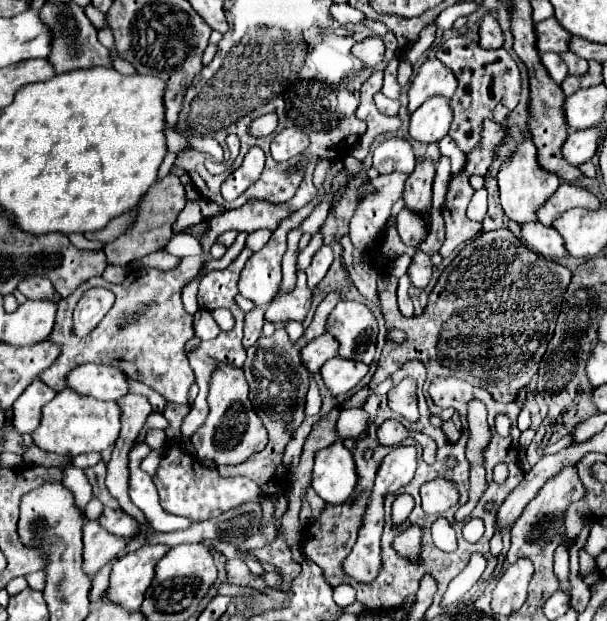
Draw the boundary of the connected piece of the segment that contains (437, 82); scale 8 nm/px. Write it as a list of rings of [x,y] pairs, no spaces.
[[[429,56],[421,64],[421,68],[417,70],[417,76],[413,78],[413,82],[409,86],[407,112],[409,114],[415,112],[431,96],[451,98],[455,92],[455,86],[457,86],[457,80],[455,80],[453,72],[447,66],[443,66],[437,58]]]

